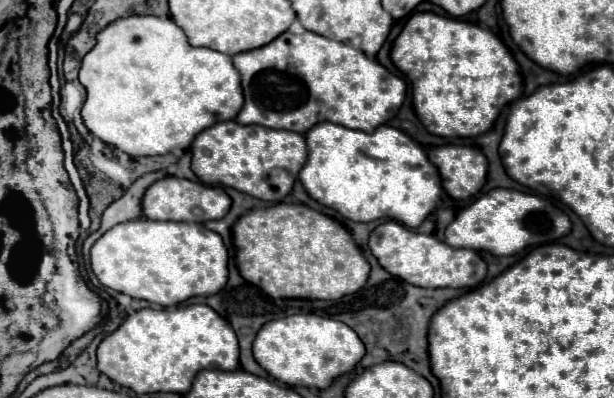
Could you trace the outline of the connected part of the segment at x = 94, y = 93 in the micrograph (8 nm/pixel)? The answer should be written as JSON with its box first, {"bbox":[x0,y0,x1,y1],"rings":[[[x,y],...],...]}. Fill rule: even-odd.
{"bbox":[80,16,244,156],"rings":[[[128,16],[108,24],[96,36],[96,46],[82,60],[80,82],[88,92],[82,108],[88,130],[130,156],[158,156],[168,154],[172,148],[186,150],[198,132],[216,122],[234,120],[244,104],[232,58],[210,48],[190,46],[184,30],[174,20],[158,16]]]}

